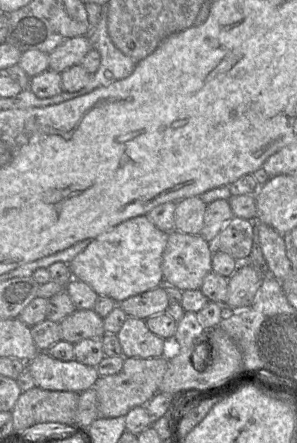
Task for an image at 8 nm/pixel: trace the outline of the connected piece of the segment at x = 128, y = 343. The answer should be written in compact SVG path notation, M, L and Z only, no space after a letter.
M127 317L117 336L124 357L155 358L165 355L165 340L149 330L146 320Z

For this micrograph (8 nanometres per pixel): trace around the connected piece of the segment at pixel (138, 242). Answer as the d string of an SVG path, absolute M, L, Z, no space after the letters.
M145 215L126 220L94 238L88 247L69 263L72 279L85 282L98 295L108 296L117 304L131 296L152 290L164 282L161 263L167 239L168 233L158 229Z

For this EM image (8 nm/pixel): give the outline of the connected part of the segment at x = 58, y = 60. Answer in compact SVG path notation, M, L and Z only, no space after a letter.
M86 36L66 40L49 53L49 70L61 74L68 68L81 65L83 58L92 47Z

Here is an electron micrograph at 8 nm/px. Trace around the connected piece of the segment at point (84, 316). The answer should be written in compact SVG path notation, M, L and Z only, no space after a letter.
M94 309L75 310L59 322L61 340L75 344L83 339L102 338L103 319Z

